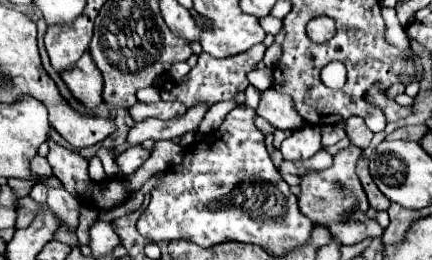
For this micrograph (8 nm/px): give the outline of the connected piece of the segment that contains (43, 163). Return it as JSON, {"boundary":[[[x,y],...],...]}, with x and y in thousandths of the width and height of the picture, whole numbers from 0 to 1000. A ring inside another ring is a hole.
{"boundary":[[[83,596],[83,604],[69,619],[69,650],[74,650],[74,665],[102,665],[102,673],[120,673],[111,619],[106,619],[102,604],[93,604],[93,596]]]}

